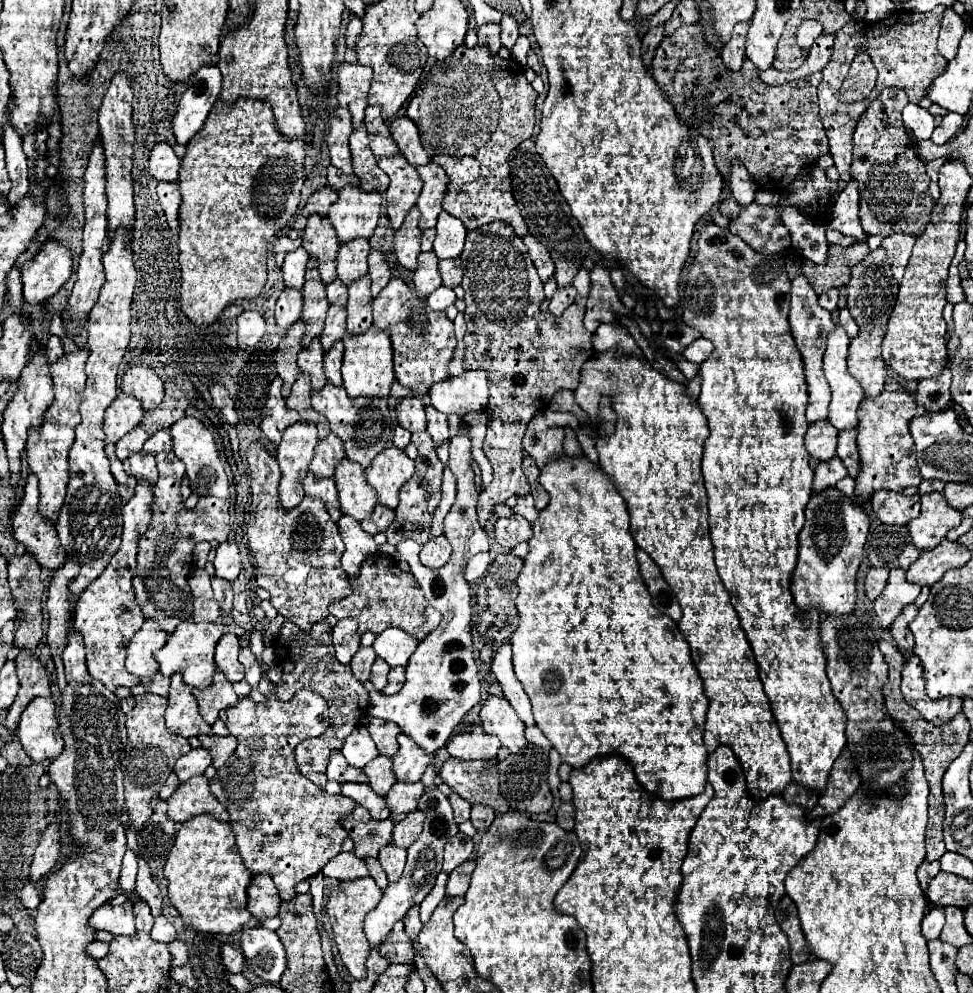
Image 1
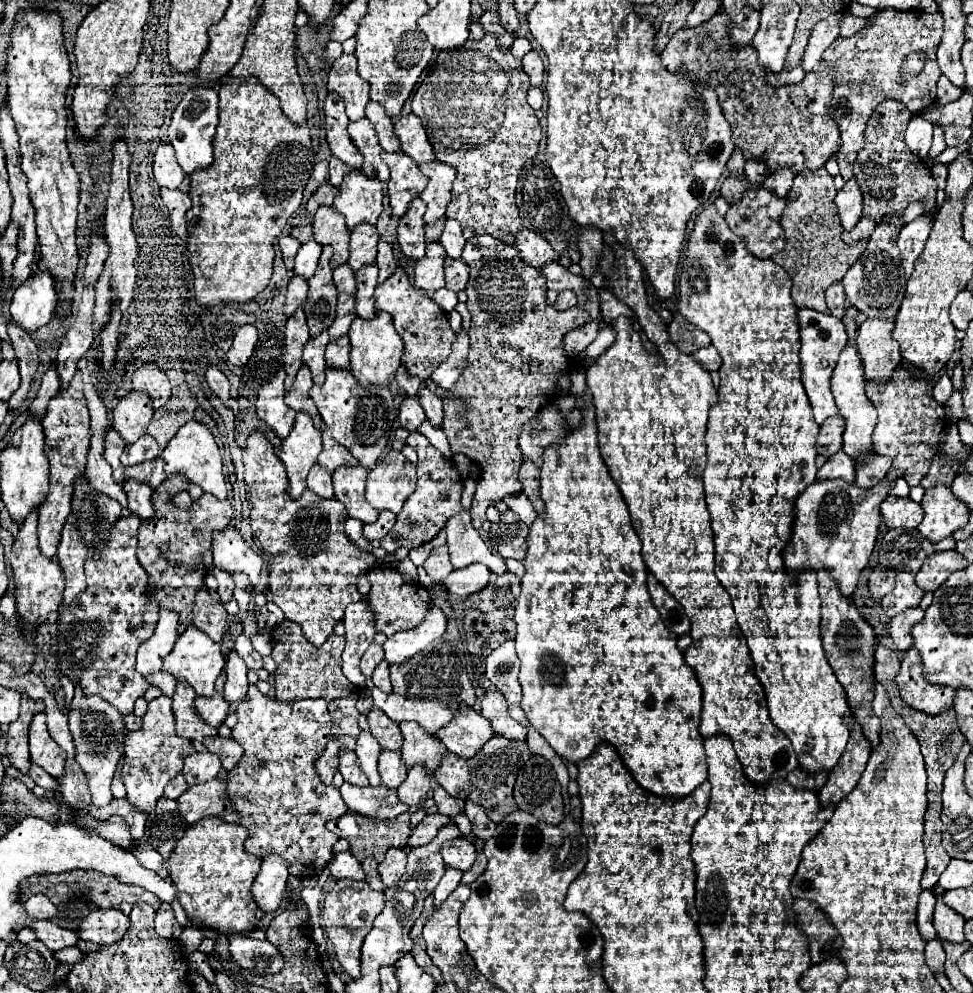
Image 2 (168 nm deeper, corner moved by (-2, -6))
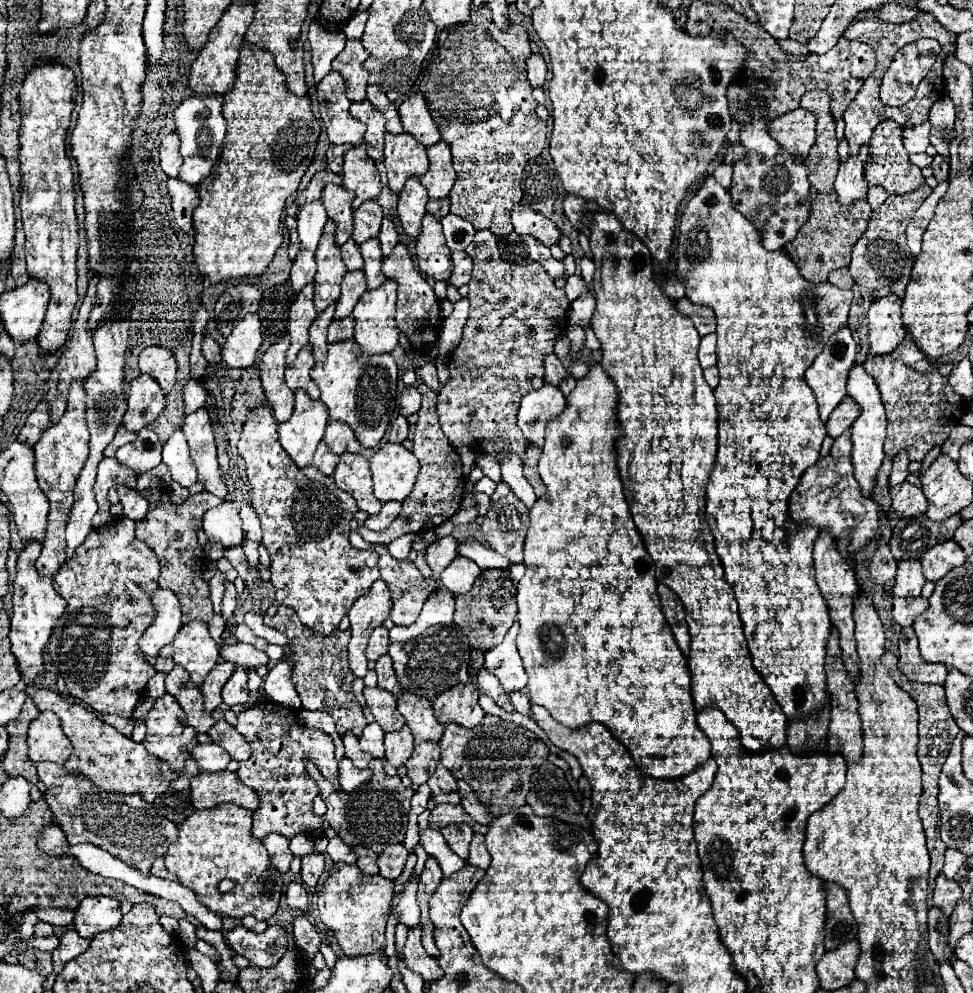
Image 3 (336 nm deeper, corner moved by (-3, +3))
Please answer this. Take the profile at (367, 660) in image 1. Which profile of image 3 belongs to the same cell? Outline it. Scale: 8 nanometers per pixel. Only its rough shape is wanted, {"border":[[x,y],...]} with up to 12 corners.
{"border":[[384,626],[372,632],[368,660],[376,662],[388,650],[388,630]]}

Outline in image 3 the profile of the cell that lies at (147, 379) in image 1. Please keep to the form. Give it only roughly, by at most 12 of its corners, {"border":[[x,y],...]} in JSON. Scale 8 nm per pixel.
{"border":[[150,346],[140,352],[140,372],[150,374],[164,394],[174,388],[172,350]]}

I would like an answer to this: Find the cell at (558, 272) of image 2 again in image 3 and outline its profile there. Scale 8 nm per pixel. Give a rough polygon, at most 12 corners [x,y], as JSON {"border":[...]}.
{"border":[[532,236],[498,238],[500,256],[524,266],[540,262],[552,278],[564,264]]}

